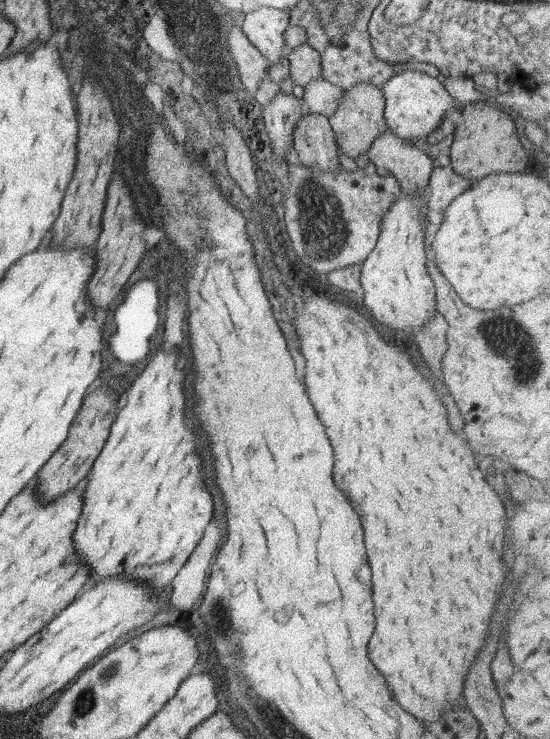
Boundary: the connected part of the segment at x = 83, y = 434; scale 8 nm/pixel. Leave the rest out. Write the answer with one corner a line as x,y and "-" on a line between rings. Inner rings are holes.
98,383
90,390
76,418
70,425
68,436
58,447
58,450
37,471
37,496
42,501
50,502
65,492
72,490
93,467
93,462
100,454
106,439
109,437
111,424
118,412
118,398
120,395
110,387
100,386

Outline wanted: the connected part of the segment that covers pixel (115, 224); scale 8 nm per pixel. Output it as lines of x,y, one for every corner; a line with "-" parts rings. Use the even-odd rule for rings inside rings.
118,170
118,176
112,178
110,182
110,190
107,192
105,200
105,209
102,215
101,233
94,248
95,269
89,278
85,290
87,297
91,300
93,308
96,312
106,314
106,308
124,288
126,280
132,276
132,272
136,270
142,254
144,254
144,242
140,240
140,234
144,230
144,222
142,216
138,212
138,208
134,208
134,200
132,194
128,190
128,184
122,178
122,172

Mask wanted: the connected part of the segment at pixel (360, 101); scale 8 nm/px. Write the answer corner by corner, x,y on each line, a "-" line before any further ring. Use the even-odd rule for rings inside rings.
358,81
354,86
343,91
338,110
329,117
332,131
335,134
337,149
350,158
363,152
369,152
376,138
389,131
384,110
386,108
383,91
366,81

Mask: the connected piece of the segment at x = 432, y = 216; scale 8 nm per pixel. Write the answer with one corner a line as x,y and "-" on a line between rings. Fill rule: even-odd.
438,155
433,162
433,170
427,188
427,220
439,226
443,221
444,211
457,196
473,186
473,180
462,178
452,170
451,158

